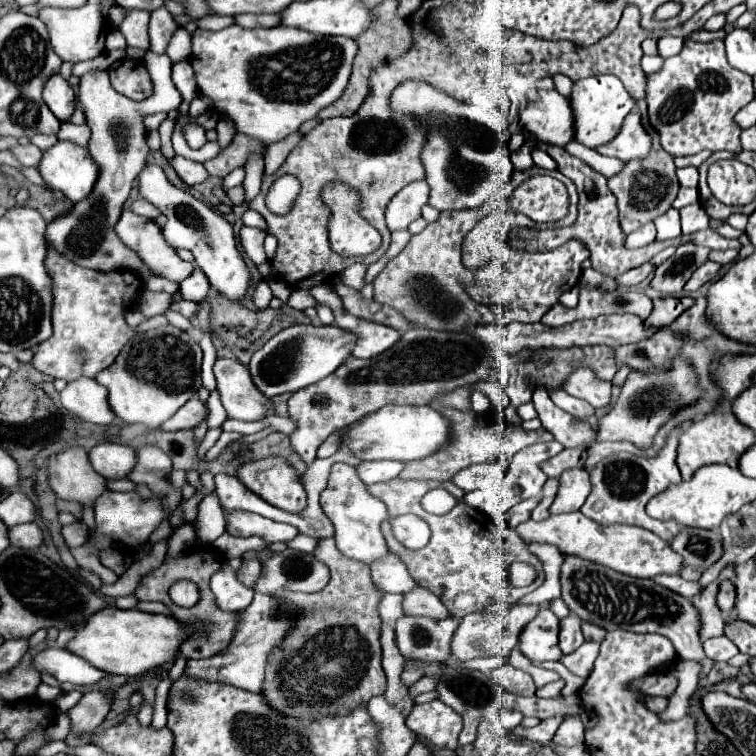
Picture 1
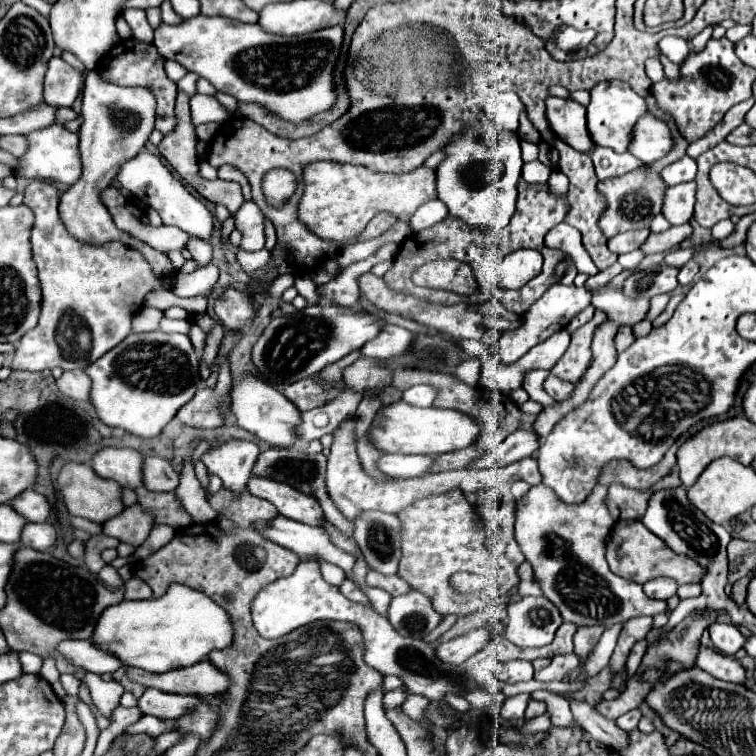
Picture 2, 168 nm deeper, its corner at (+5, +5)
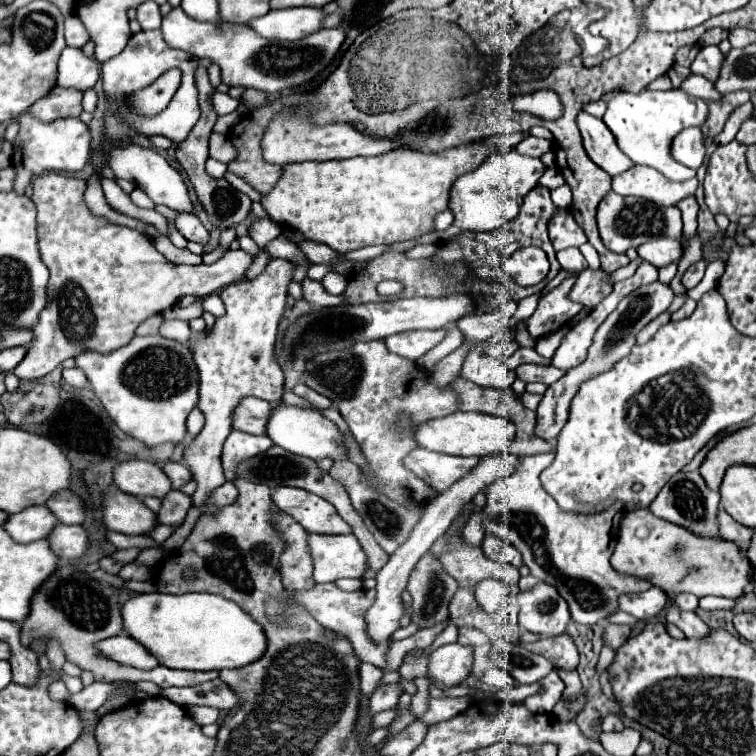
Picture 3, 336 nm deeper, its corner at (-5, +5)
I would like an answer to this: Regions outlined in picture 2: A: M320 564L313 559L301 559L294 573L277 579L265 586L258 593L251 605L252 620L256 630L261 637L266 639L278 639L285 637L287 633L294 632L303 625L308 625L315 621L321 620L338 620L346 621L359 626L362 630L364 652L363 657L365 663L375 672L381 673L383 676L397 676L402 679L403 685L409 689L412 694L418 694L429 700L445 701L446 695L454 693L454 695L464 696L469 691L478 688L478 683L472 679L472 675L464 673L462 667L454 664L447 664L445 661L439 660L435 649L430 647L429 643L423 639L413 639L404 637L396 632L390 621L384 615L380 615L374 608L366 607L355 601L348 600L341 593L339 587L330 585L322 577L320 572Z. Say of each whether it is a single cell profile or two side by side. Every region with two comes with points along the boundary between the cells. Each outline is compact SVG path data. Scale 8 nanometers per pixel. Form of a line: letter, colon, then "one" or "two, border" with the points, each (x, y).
A: one

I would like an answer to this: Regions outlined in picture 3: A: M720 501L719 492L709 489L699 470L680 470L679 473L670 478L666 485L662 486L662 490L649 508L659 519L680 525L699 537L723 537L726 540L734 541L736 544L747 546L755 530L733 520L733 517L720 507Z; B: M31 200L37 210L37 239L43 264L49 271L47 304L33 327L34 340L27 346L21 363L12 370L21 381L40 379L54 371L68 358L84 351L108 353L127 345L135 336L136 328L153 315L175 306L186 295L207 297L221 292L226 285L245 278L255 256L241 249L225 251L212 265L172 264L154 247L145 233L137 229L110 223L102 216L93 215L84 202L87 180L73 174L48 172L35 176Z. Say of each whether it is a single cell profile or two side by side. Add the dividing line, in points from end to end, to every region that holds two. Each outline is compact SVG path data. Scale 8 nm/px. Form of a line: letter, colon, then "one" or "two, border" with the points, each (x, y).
A: two, border (720, 507), (715, 514), (715, 522), (722, 536)
B: one

